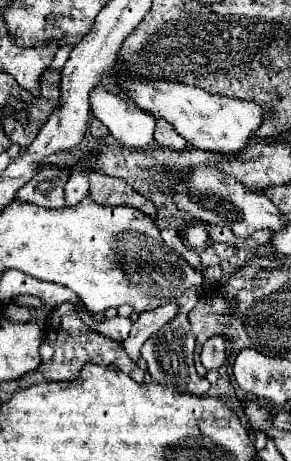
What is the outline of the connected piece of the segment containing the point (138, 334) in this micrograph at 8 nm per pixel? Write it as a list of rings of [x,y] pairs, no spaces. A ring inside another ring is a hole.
[[[169,301],[169,303],[165,303],[165,305],[161,305],[161,307],[153,309],[153,311],[141,313],[141,315],[137,317],[137,321],[135,321],[133,327],[131,327],[129,337],[123,341],[127,355],[129,355],[135,363],[137,363],[137,359],[139,359],[141,345],[147,341],[147,337],[153,335],[159,327],[163,327],[169,319],[173,319],[175,313],[177,313],[177,305],[175,305],[175,301]]]

